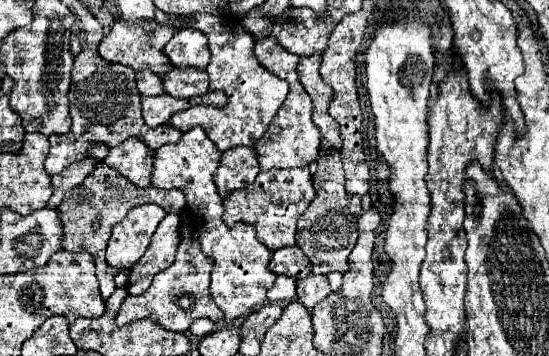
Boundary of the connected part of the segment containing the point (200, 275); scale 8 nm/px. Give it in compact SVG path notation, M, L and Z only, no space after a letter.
M188 226L180 230L180 244L176 260L170 268L162 270L154 276L150 288L140 296L128 296L122 304L122 308L116 314L116 324L126 326L130 322L150 318L164 330L172 332L188 332L190 324L198 318L210 318L212 322L222 322L224 314L216 306L216 302L210 296L210 270L212 270L212 258L204 256L200 250L200 242L196 240L196 228Z

